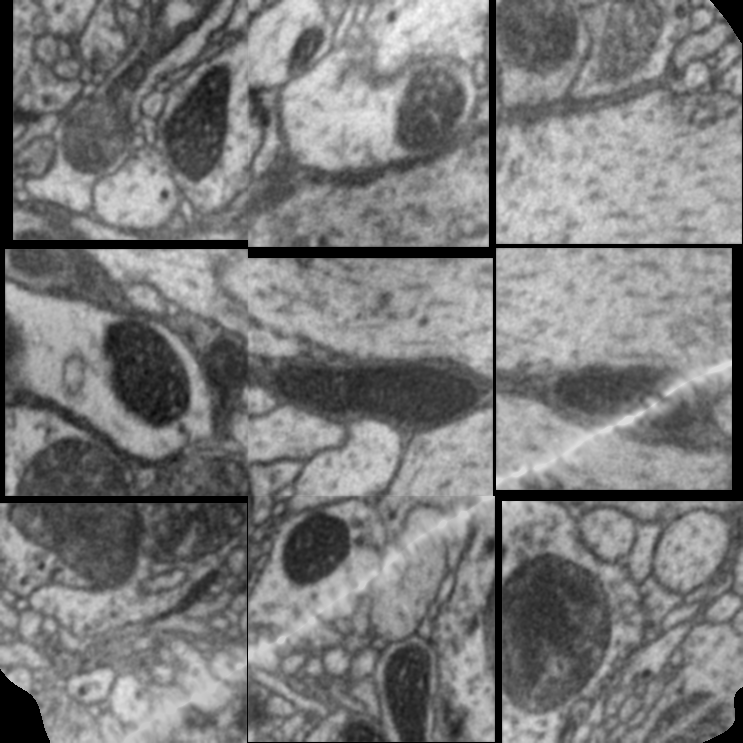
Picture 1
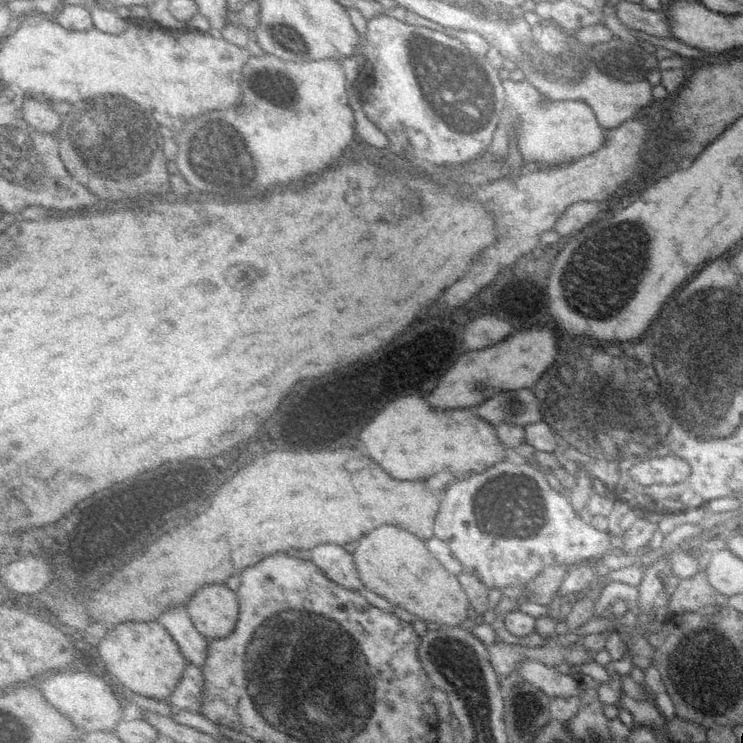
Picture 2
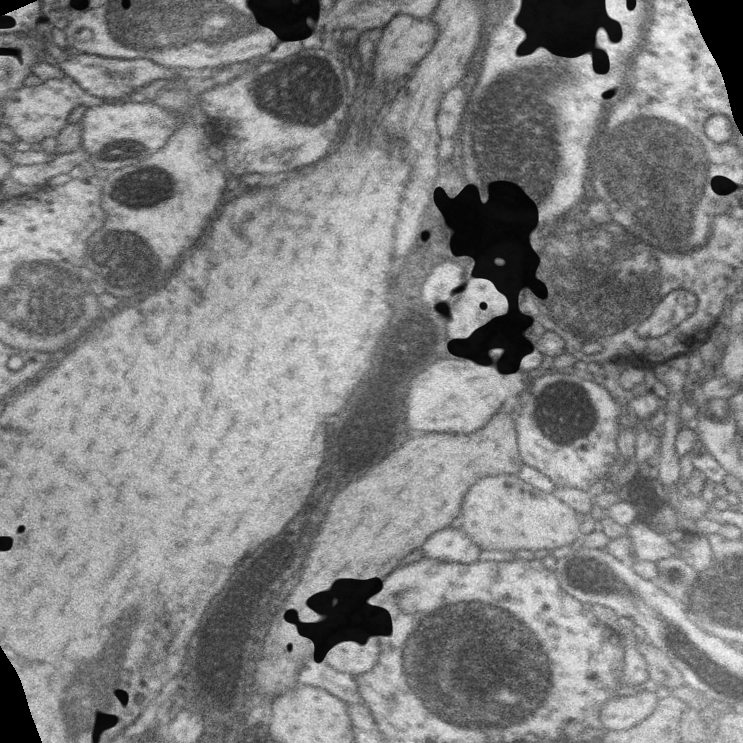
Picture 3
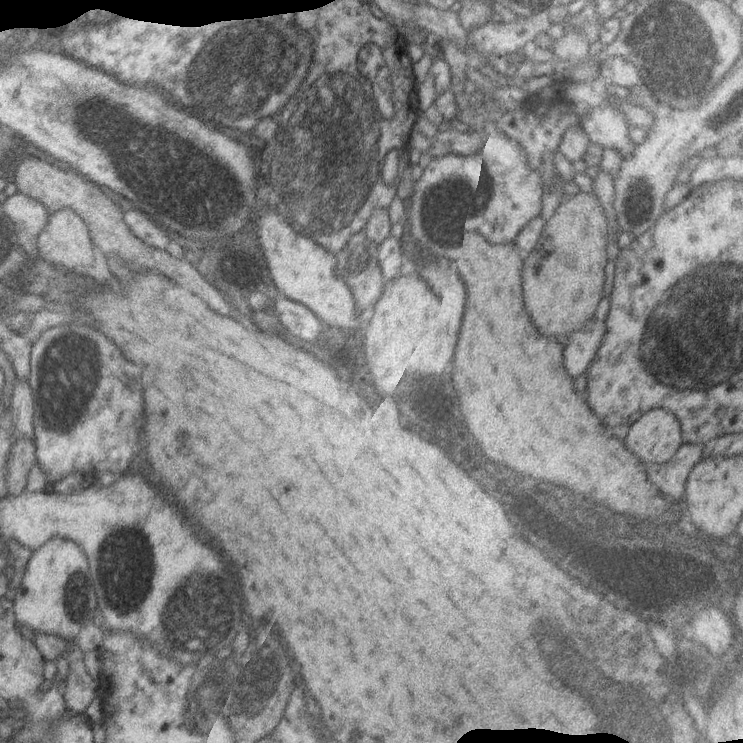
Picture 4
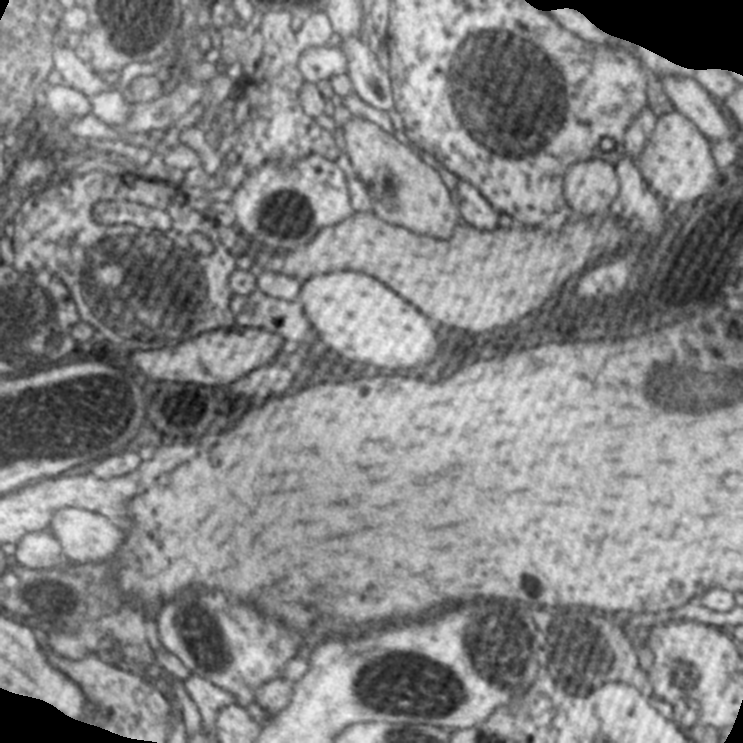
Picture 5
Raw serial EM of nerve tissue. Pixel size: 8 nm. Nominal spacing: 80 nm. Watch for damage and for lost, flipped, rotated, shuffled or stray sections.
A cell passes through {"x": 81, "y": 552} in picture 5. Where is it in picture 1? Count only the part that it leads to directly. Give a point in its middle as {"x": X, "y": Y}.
{"x": 145, "y": 193}

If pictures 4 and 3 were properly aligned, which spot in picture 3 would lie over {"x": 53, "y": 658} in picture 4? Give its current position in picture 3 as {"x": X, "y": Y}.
{"x": 51, "y": 148}

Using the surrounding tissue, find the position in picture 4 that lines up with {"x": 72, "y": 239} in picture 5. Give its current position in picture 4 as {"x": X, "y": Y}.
{"x": 337, "y": 49}

